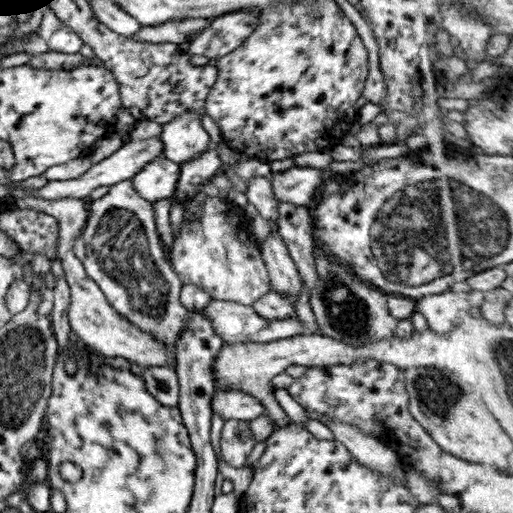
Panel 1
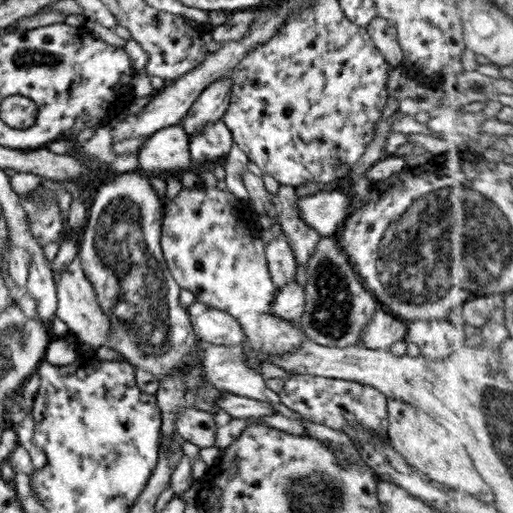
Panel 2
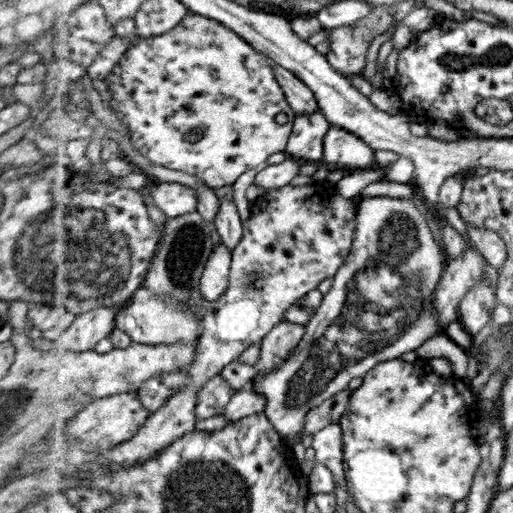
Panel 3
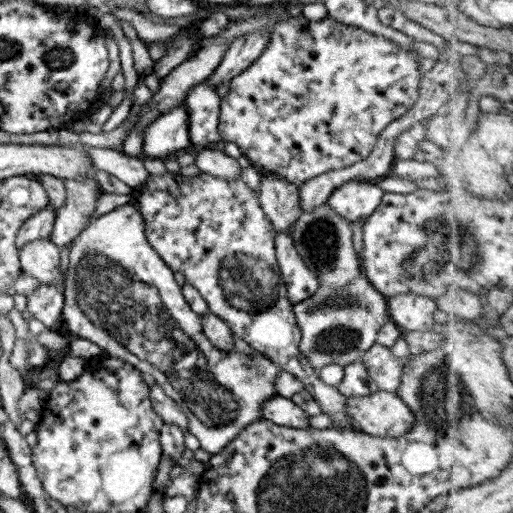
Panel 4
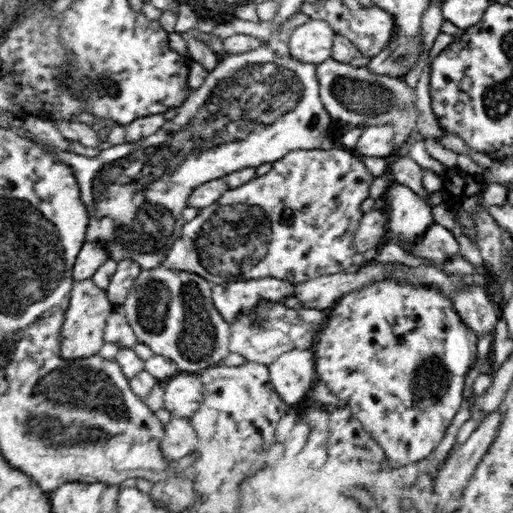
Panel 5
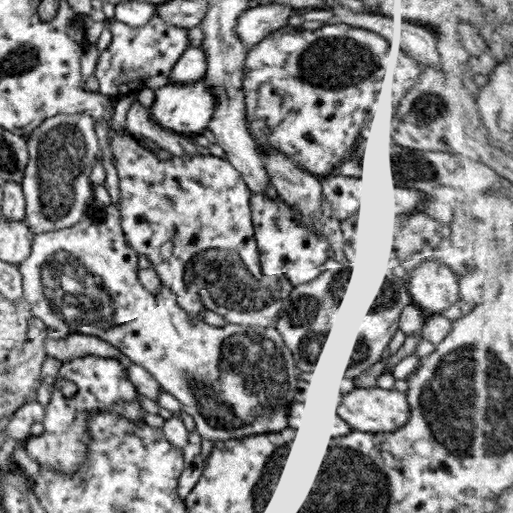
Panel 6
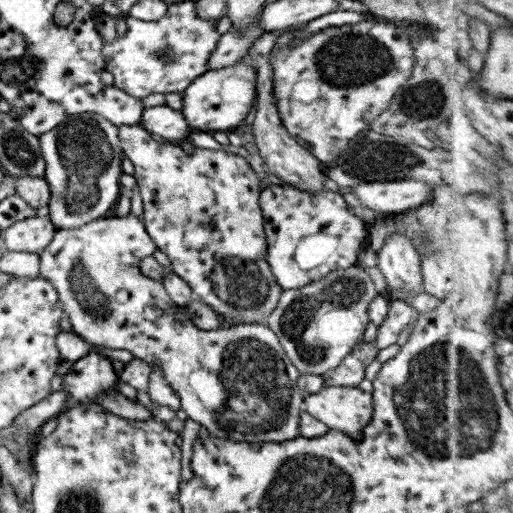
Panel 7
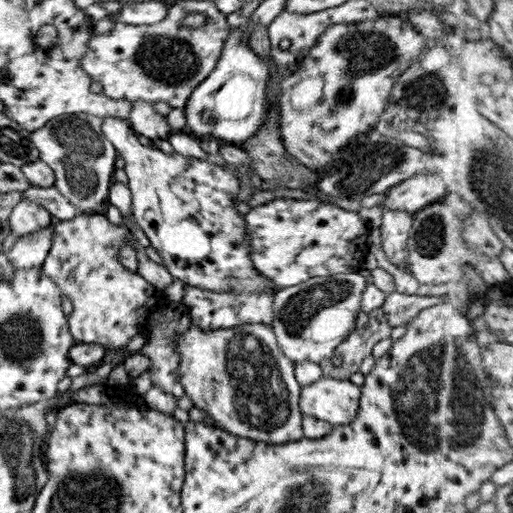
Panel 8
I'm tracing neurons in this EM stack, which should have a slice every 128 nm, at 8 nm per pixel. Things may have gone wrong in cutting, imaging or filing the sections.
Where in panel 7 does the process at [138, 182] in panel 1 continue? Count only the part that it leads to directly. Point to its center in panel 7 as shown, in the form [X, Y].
[218, 101]

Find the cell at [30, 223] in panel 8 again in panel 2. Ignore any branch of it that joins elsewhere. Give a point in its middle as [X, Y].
[76, 304]

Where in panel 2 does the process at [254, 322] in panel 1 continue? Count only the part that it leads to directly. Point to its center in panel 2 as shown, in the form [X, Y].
[213, 328]

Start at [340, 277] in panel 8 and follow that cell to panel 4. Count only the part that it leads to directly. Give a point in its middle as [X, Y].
[336, 325]

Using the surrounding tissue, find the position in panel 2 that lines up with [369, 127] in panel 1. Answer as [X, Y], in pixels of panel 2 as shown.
[382, 146]

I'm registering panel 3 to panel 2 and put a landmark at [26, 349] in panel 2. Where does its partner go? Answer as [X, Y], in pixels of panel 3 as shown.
[489, 353]

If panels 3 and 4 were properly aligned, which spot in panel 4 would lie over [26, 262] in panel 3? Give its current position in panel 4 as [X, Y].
[486, 260]

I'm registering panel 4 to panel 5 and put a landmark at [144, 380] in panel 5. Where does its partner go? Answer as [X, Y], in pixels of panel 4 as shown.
[402, 339]

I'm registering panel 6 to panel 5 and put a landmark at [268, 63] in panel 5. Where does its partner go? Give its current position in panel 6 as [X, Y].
[44, 288]

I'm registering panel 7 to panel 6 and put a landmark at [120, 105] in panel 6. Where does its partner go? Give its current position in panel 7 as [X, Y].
[141, 105]

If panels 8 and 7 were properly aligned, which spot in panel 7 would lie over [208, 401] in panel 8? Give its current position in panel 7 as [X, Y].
[207, 405]

